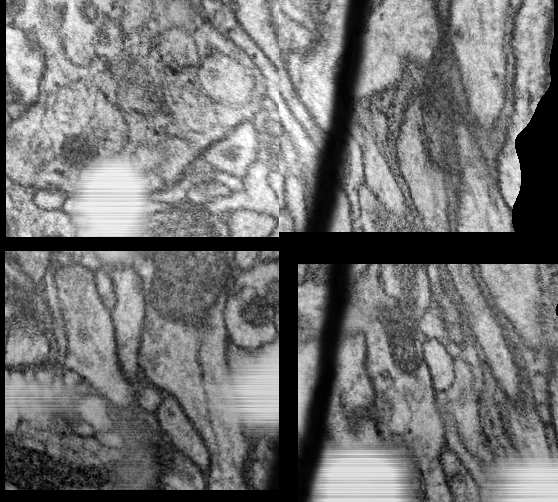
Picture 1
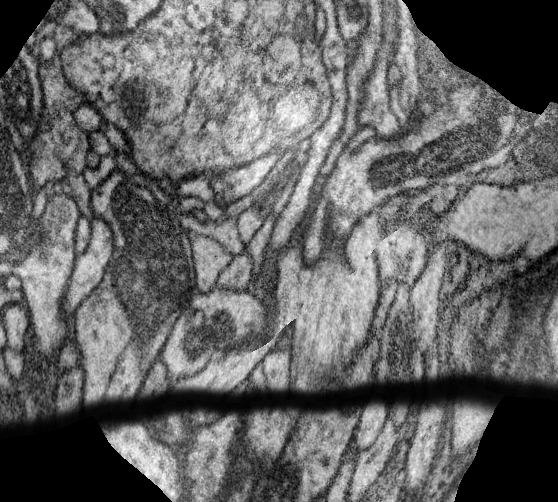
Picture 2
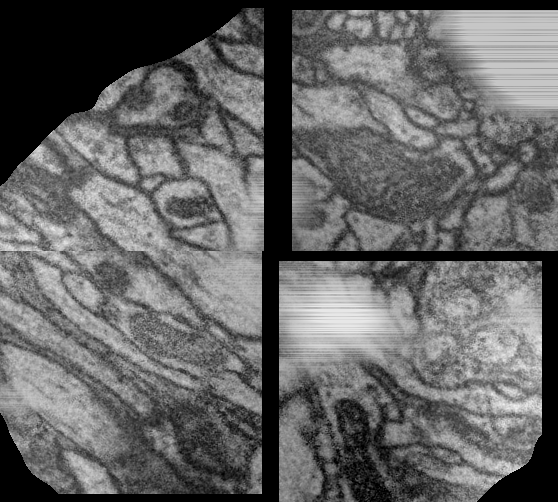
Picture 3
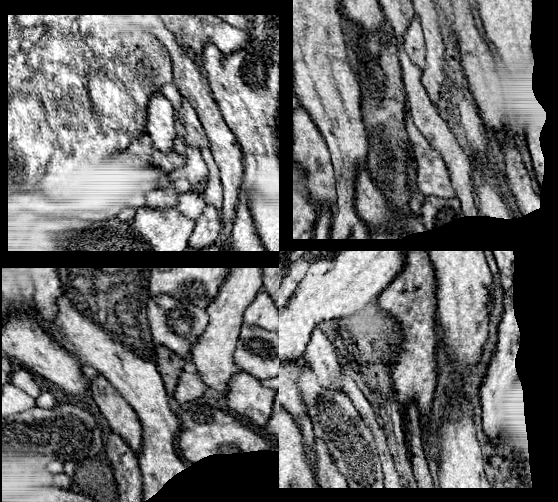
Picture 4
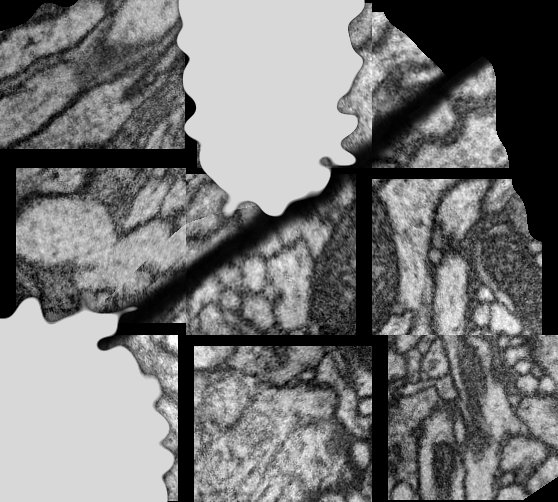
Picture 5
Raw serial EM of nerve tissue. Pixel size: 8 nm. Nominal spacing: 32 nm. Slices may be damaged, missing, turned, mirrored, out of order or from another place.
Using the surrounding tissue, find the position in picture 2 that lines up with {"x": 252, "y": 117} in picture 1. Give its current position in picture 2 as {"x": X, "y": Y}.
{"x": 281, "y": 154}

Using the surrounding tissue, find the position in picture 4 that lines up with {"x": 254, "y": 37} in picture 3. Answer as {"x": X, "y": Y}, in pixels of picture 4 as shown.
{"x": 104, "y": 424}

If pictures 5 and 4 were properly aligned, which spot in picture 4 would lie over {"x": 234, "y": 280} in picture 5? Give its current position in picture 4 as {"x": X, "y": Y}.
{"x": 197, "y": 190}

